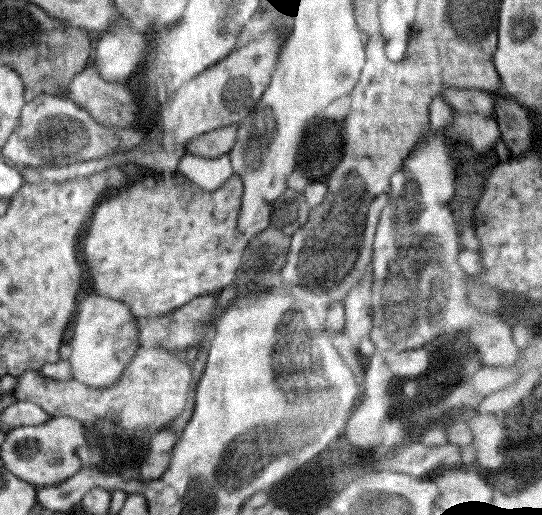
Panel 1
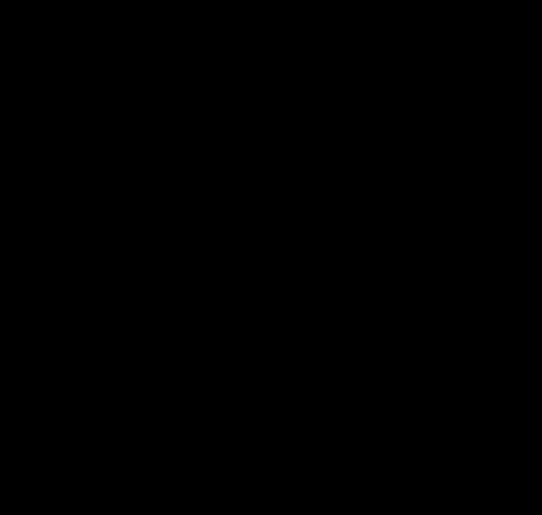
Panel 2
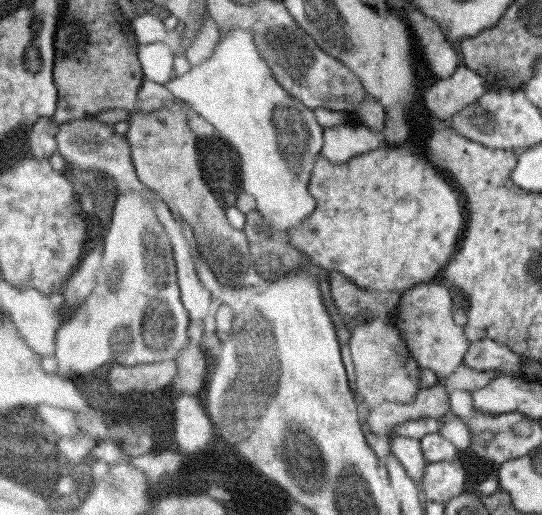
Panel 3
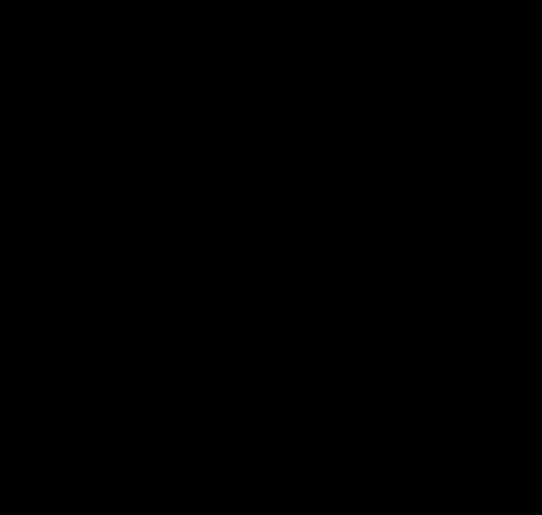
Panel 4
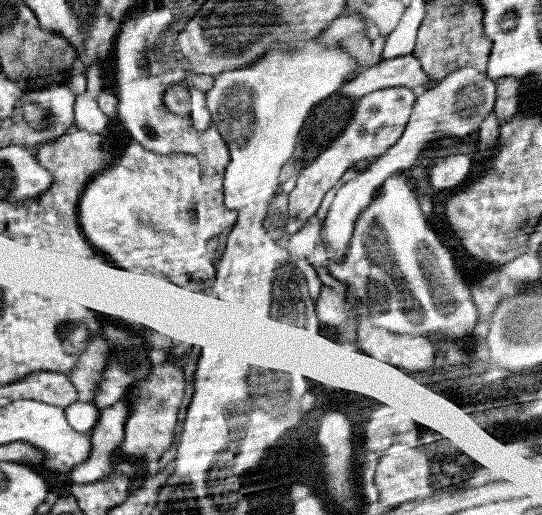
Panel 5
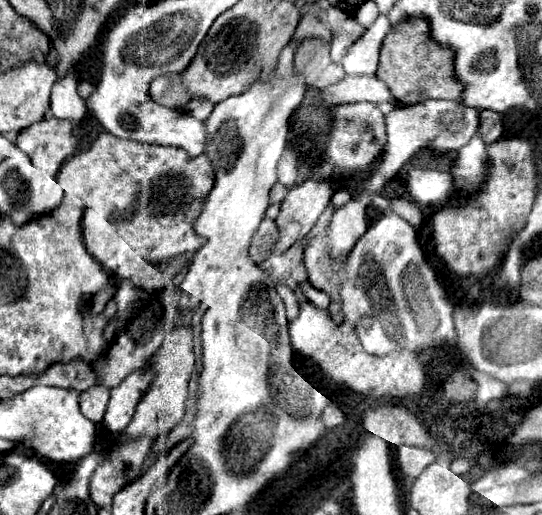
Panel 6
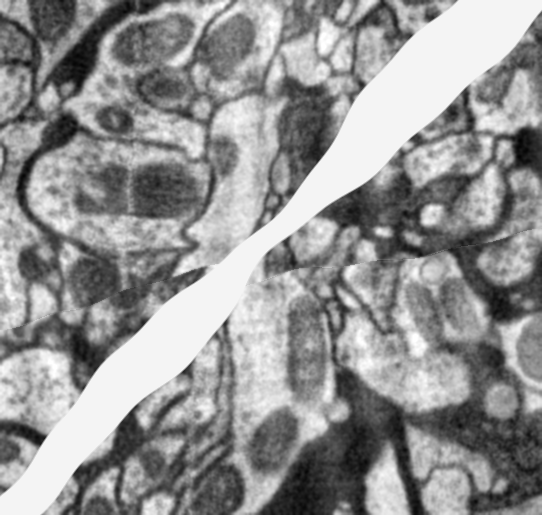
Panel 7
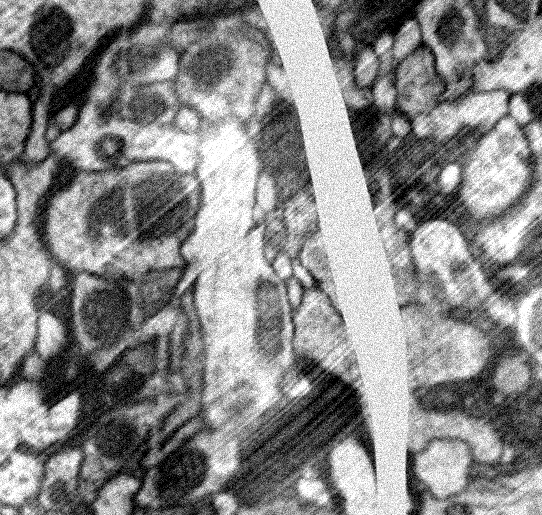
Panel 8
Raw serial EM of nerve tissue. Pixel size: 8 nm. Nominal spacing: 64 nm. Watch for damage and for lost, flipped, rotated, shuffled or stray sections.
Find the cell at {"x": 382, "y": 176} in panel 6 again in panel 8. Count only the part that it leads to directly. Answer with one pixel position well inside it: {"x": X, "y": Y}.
{"x": 480, "y": 112}

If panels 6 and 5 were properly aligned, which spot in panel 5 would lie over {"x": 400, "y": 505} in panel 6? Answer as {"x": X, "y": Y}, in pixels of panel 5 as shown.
{"x": 361, "y": 485}

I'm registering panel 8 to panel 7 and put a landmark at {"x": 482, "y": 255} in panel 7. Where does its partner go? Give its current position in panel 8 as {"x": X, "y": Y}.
{"x": 483, "y": 229}

